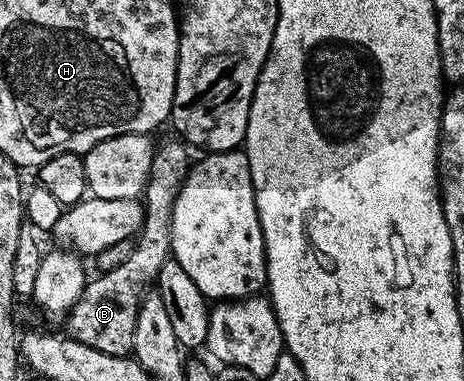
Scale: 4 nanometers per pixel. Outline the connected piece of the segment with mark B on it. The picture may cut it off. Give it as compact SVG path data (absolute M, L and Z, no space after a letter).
M131 257L126 259L116 269L104 271L87 282L83 295L76 301L65 320L69 338L84 345L98 349L101 353L129 356L134 350L132 333L134 320L132 318L132 303L130 307L130 279L155 278L156 271L142 259Z

